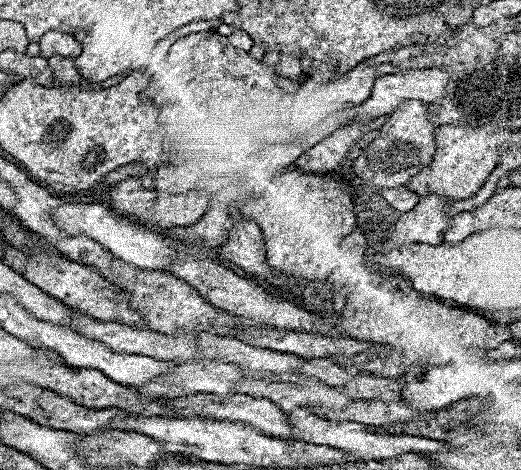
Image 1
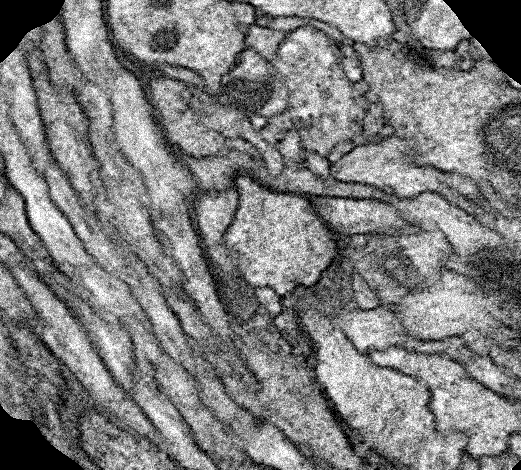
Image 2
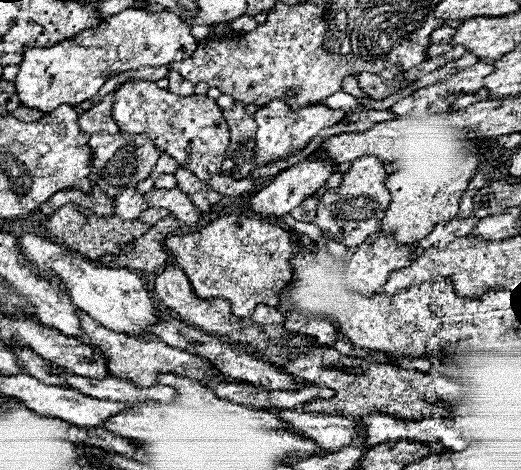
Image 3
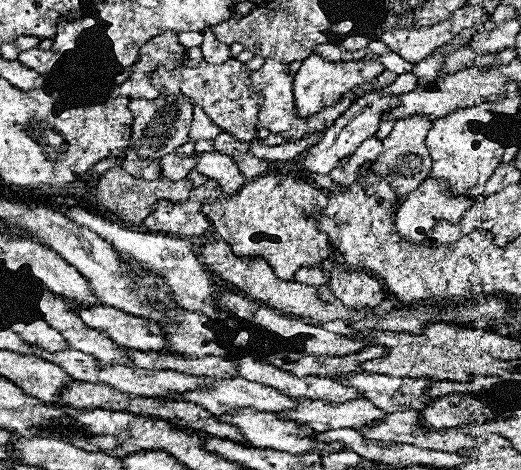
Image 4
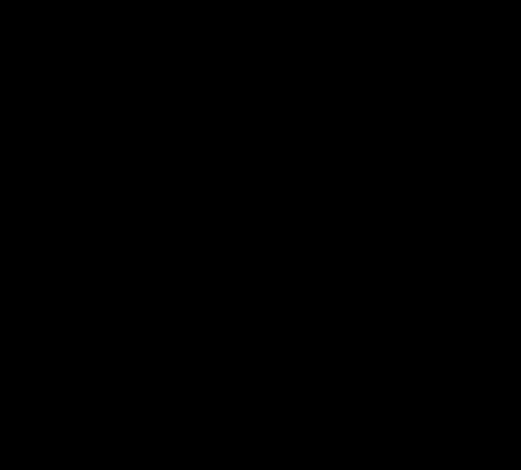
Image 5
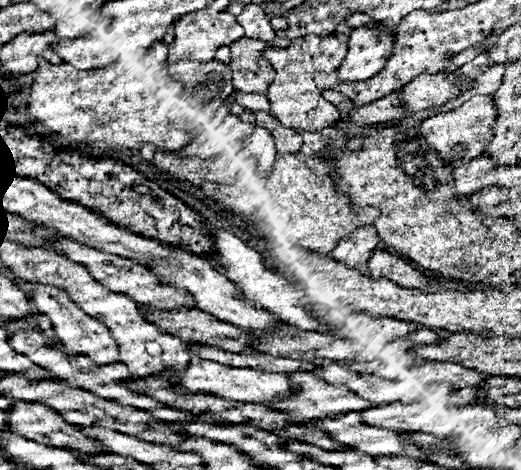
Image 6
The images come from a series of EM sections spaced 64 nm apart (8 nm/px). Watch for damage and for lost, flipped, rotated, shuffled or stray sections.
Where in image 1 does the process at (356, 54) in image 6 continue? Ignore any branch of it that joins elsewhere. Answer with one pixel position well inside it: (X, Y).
(318, 98)

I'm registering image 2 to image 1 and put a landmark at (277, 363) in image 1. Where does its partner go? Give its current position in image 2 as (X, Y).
(160, 316)

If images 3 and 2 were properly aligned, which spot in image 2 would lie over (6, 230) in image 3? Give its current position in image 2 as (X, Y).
(124, 64)

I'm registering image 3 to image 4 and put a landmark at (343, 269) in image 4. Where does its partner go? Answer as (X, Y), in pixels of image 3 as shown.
(301, 309)

